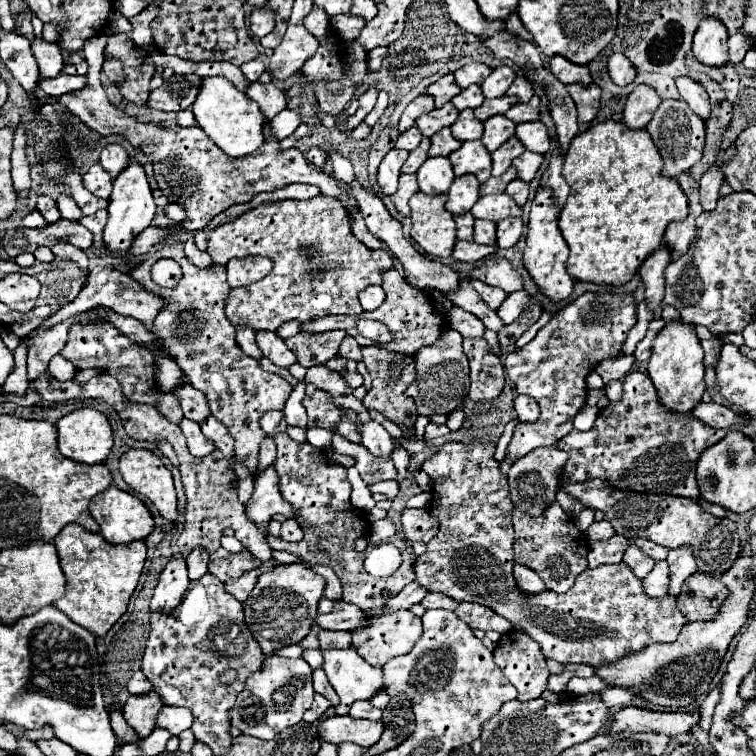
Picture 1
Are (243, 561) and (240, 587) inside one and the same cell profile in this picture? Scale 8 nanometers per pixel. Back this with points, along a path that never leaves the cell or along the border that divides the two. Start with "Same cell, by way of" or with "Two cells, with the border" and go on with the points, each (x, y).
Two cells, with the border (225, 583), (228, 580), (243, 576), (244, 574), (246, 574), (246, 572), (253, 570), (257, 564)

